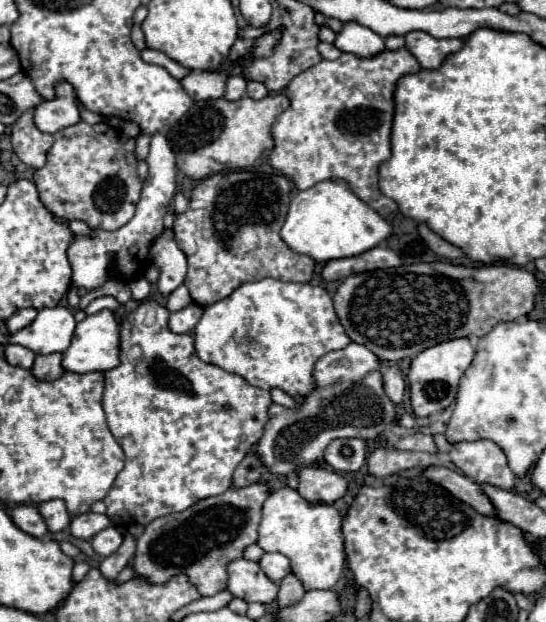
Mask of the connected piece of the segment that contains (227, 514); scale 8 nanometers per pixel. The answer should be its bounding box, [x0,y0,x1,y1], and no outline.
[131,482,267,596]

